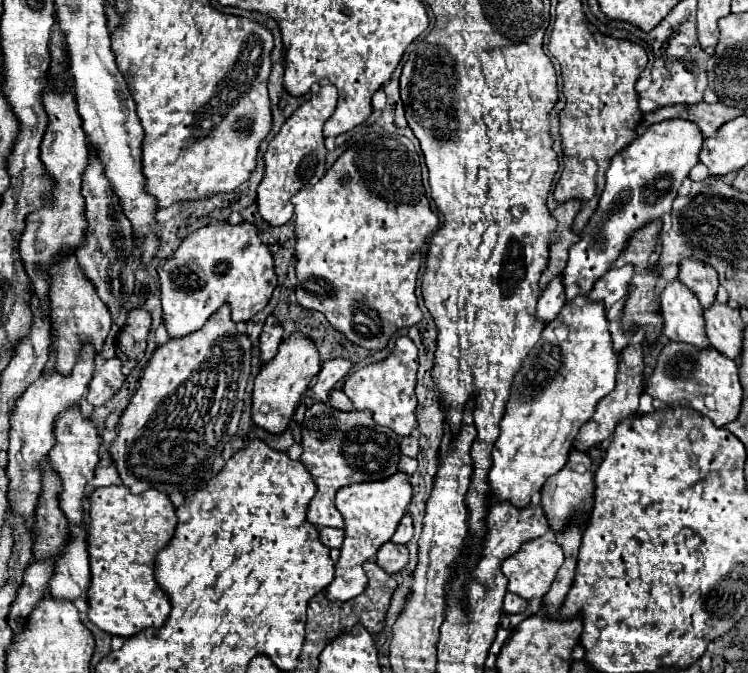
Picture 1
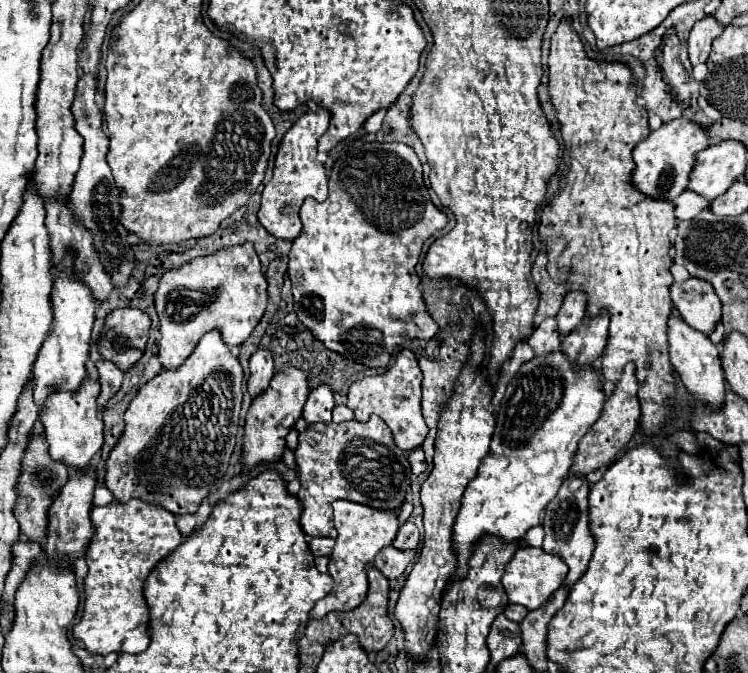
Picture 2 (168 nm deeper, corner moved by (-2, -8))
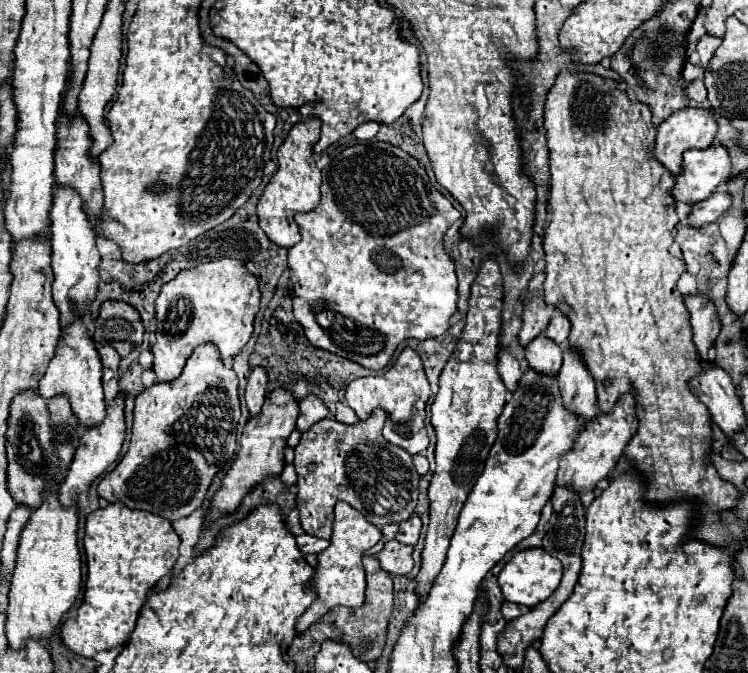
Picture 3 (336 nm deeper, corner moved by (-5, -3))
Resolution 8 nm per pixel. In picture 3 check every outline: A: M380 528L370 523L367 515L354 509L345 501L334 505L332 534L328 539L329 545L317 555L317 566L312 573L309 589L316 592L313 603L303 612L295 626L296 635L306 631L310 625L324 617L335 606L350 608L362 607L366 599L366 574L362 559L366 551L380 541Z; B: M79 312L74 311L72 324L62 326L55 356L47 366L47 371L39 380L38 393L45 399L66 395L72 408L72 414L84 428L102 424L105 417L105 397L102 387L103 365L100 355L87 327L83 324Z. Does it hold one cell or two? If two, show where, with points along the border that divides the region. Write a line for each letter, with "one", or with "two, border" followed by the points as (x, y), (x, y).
A: one
B: one

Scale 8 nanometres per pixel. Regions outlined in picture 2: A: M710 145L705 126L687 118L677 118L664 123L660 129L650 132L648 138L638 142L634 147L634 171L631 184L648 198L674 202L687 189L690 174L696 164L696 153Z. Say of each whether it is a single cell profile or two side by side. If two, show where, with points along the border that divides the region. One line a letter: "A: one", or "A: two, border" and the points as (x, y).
A: one

